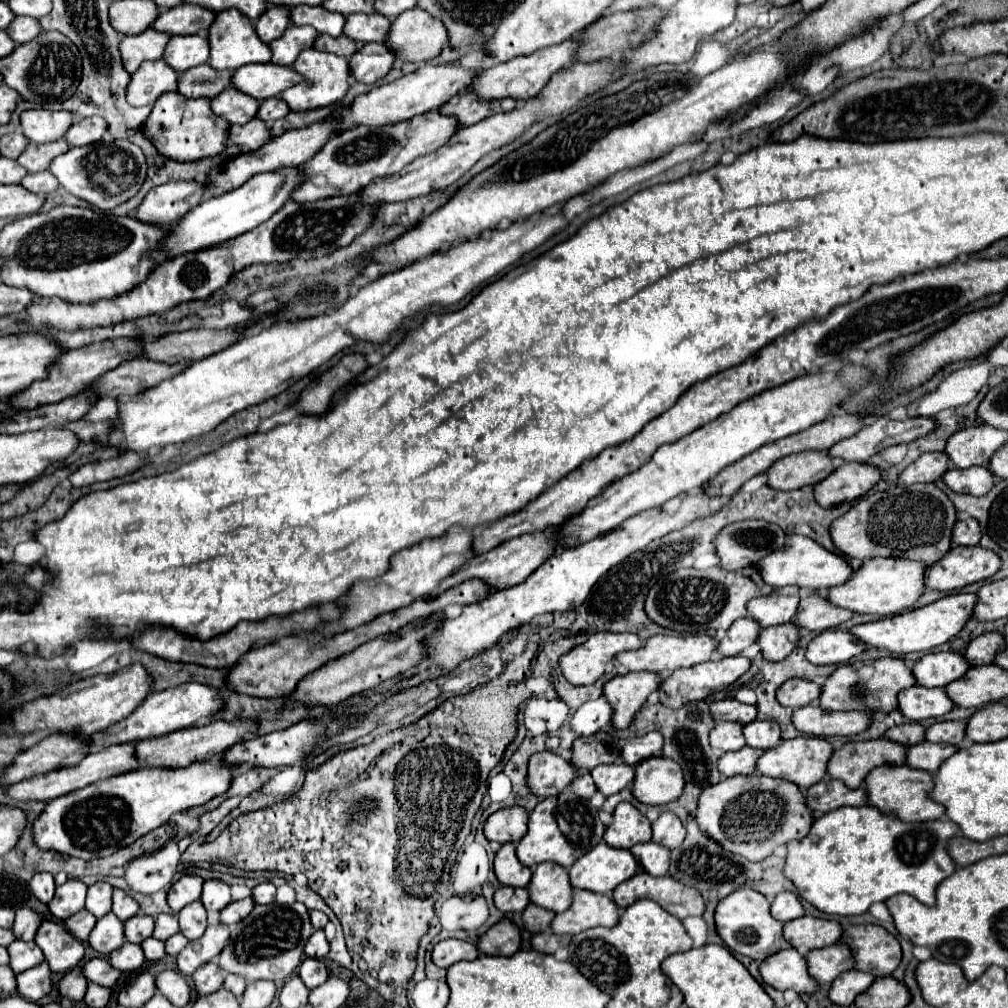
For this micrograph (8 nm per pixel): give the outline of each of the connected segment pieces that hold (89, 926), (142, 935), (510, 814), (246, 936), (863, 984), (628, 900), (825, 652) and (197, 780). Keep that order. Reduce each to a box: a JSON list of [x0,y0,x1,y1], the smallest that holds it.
[[64,909,96,941],[124,915,154,943],[484,807,528,845],[218,903,312,983],[828,969,874,1005],[612,871,704,919],[806,629,864,665],[32,761,232,861]]

